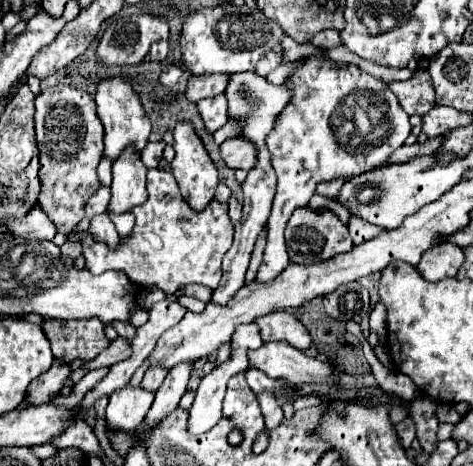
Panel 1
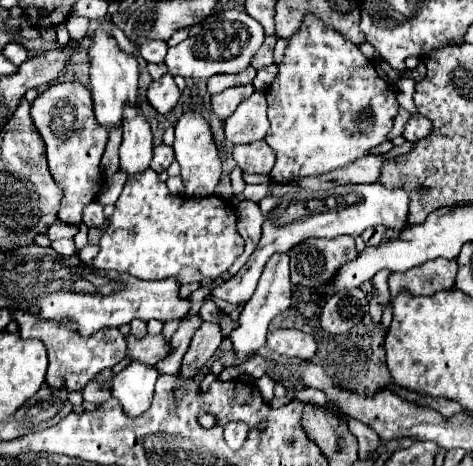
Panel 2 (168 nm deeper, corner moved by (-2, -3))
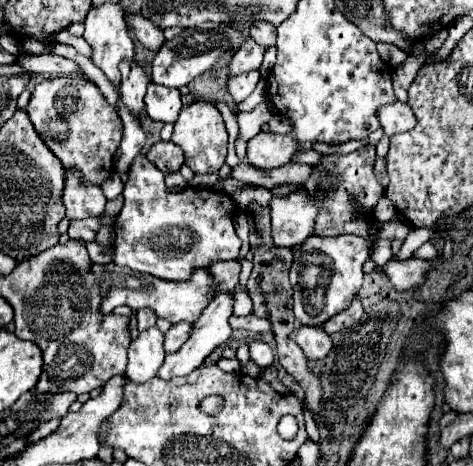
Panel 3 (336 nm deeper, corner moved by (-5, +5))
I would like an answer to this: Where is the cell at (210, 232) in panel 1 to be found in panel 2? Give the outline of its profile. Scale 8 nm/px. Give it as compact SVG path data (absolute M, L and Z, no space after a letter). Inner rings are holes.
M151 168L127 178L115 202L111 228L99 246L101 250L93 260L95 268L129 272L141 280L175 276L179 284L213 282L243 254L243 238L237 232L237 216L231 202L219 196L175 196Z

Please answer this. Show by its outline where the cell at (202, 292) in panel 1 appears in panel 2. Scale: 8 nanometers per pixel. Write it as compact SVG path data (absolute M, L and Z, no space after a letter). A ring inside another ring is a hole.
M357 184L357 186L343 186L343 190L335 190L335 192L331 194L331 190L321 190L321 192L309 192L309 190L291 190L291 192L287 192L287 194L283 194L283 196L271 196L271 194L269 194L269 196L265 196L265 198L263 198L263 200L259 202L259 208L261 208L261 214L265 216L265 222L263 222L263 234L261 234L261 240L259 240L259 244L257 244L257 248L255 248L255 252L253 252L253 254L251 254L251 258L247 260L247 264L245 264L245 270L241 268L241 270L239 270L239 272L237 272L237 274L235 274L235 276L231 278L231 282L225 282L225 284L221 284L221 286L217 286L216 288L212 289L210 296L213 298L219 298L221 300L225 300L225 302L229 302L229 304L241 304L241 302L247 302L247 300L249 300L249 296L253 296L253 292L255 292L255 286L257 286L257 280L259 280L259 276L261 276L261 272L263 272L263 266L267 264L267 260L269 260L269 256L273 256L275 252L289 252L289 250L291 250L293 246L297 246L299 242L303 242L303 240L307 240L307 238L337 238L337 236L353 236L353 238L355 238L355 236L361 236L361 232L363 232L363 230L367 230L367 228L371 228L371 226L377 226L377 224L381 224L381 226L385 226L385 228L395 228L395 230L403 230L403 228L407 226L407 210L409 210L409 204L407 204L407 194L405 194L403 190L391 190L391 200L393 200L393 204L395 204L395 206L393 206L393 208L395 208L393 212L391 212L391 210L385 210L385 208L383 208L383 200L381 200L381 194L379 194L381 190L375 190L375 192L373 192L373 188L371 188L371 184ZM335 192L345 192L345 194L347 194L347 192L351 192L351 194L355 196L355 202L353 202L353 204L349 204L349 206L341 206L339 202L343 202L343 200L341 200L341 198L339 198L339 194L335 194ZM295 204L299 206L299 212L297 212L297 218L295 218L295 220L287 220L287 218L285 218L285 216L287 216L287 210L289 210L291 206L295 206Z

